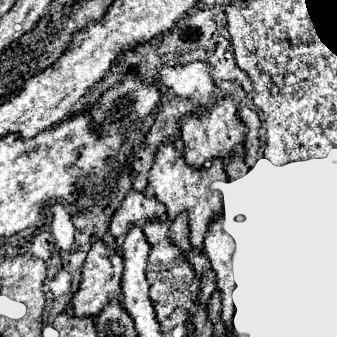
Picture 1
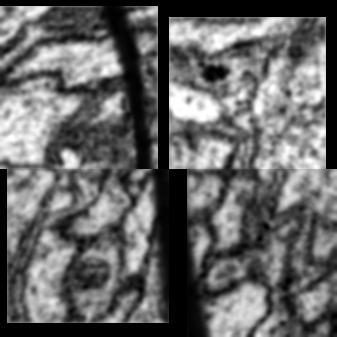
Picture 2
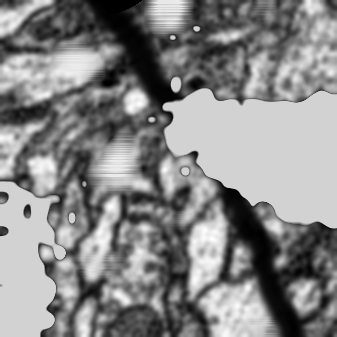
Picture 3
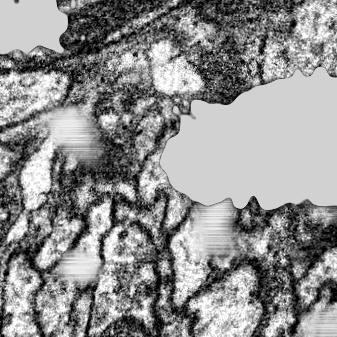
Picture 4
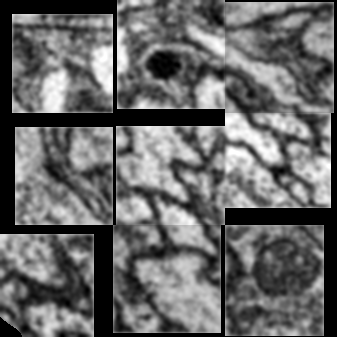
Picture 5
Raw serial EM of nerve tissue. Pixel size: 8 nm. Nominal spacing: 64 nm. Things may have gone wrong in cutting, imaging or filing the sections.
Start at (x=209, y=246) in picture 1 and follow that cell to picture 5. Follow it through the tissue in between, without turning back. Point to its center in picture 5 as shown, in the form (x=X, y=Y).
(x=183, y=227)

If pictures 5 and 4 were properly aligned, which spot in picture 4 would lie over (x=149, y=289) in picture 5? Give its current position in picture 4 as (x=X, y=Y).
(x=259, y=287)

